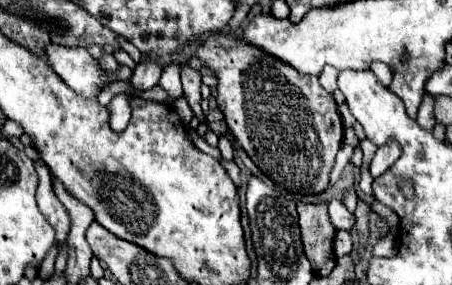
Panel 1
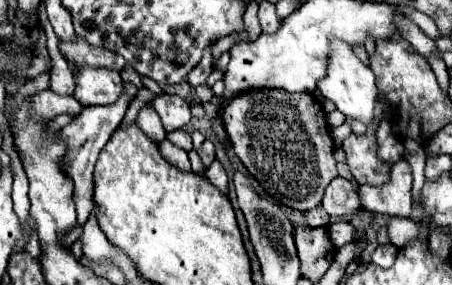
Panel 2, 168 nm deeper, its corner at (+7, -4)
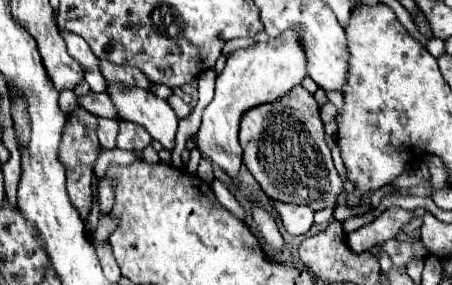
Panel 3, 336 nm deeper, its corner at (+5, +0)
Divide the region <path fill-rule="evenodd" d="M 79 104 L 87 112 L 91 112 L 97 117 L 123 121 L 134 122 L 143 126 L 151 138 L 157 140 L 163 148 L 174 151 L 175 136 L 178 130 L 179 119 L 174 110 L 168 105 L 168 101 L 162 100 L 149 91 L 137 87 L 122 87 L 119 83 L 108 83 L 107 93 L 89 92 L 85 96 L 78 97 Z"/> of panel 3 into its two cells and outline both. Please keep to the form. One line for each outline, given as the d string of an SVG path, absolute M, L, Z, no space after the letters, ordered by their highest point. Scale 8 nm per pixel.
M108 83L107 94L110 95L110 99L116 105L123 121L134 122L143 126L151 138L157 140L163 148L170 150L170 152L174 151L179 119L168 105L168 101L155 96L153 91L137 87L122 87L119 86L119 83Z
M91 91L85 96L79 96L78 100L82 108L85 108L87 112L91 112L97 117L117 120L119 123L123 122L122 117L116 109L116 105L114 105L114 102L110 99L110 95L107 93Z

